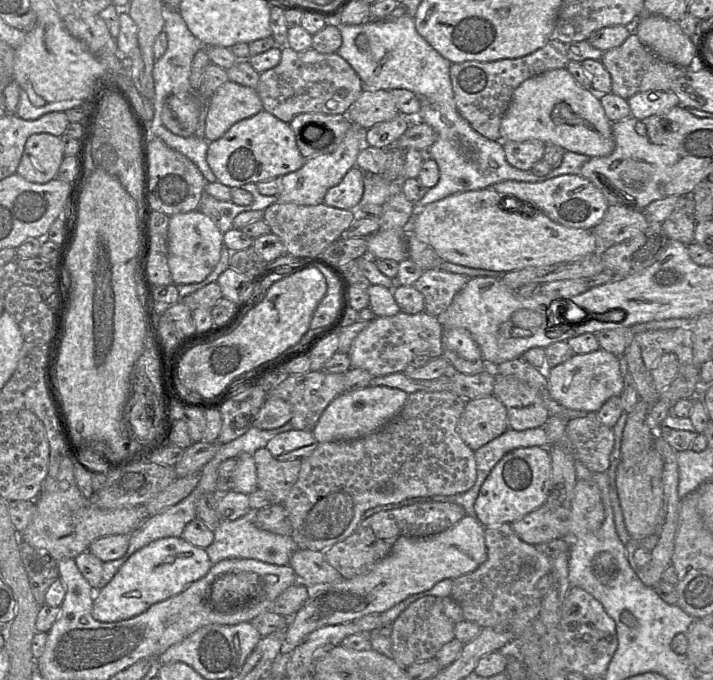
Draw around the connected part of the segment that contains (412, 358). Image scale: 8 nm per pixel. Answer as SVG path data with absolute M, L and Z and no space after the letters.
M425 311L375 317L353 340L348 355L351 368L364 369L373 377L403 372L410 363L425 364L443 356L443 326Z

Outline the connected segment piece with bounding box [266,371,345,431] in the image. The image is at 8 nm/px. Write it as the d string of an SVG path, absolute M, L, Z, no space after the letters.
M309 371L304 374L290 375L278 386L267 391L266 399L279 398L289 403L292 407L292 418L289 422L293 429L312 431L326 407L344 392L345 373Z

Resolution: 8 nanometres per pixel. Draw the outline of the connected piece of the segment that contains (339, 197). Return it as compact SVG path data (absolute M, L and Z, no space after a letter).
M352 167L336 186L331 187L324 196L323 203L346 210L356 210L364 192L363 171Z

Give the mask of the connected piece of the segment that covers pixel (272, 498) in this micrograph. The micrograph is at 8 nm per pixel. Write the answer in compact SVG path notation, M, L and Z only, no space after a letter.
M266 447L258 449L253 458L257 487L266 493L270 504L283 504L298 479L302 460L279 461Z

